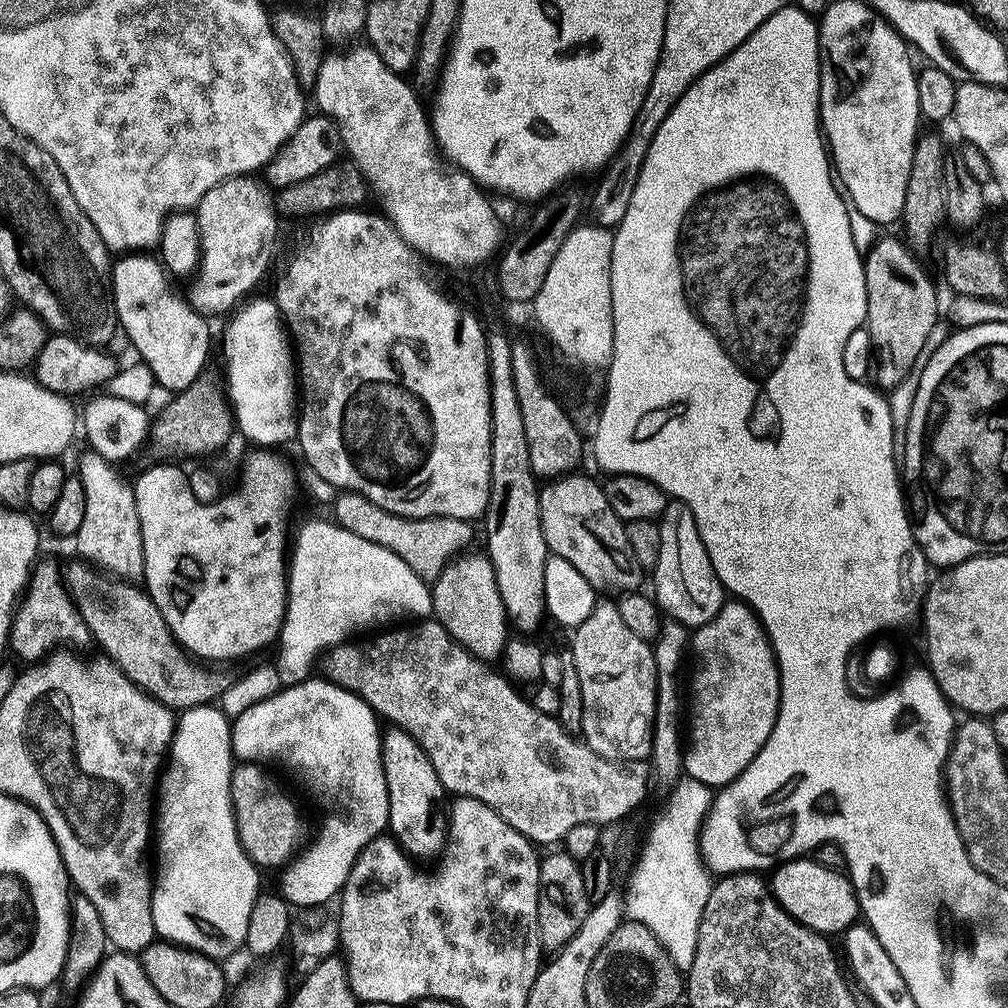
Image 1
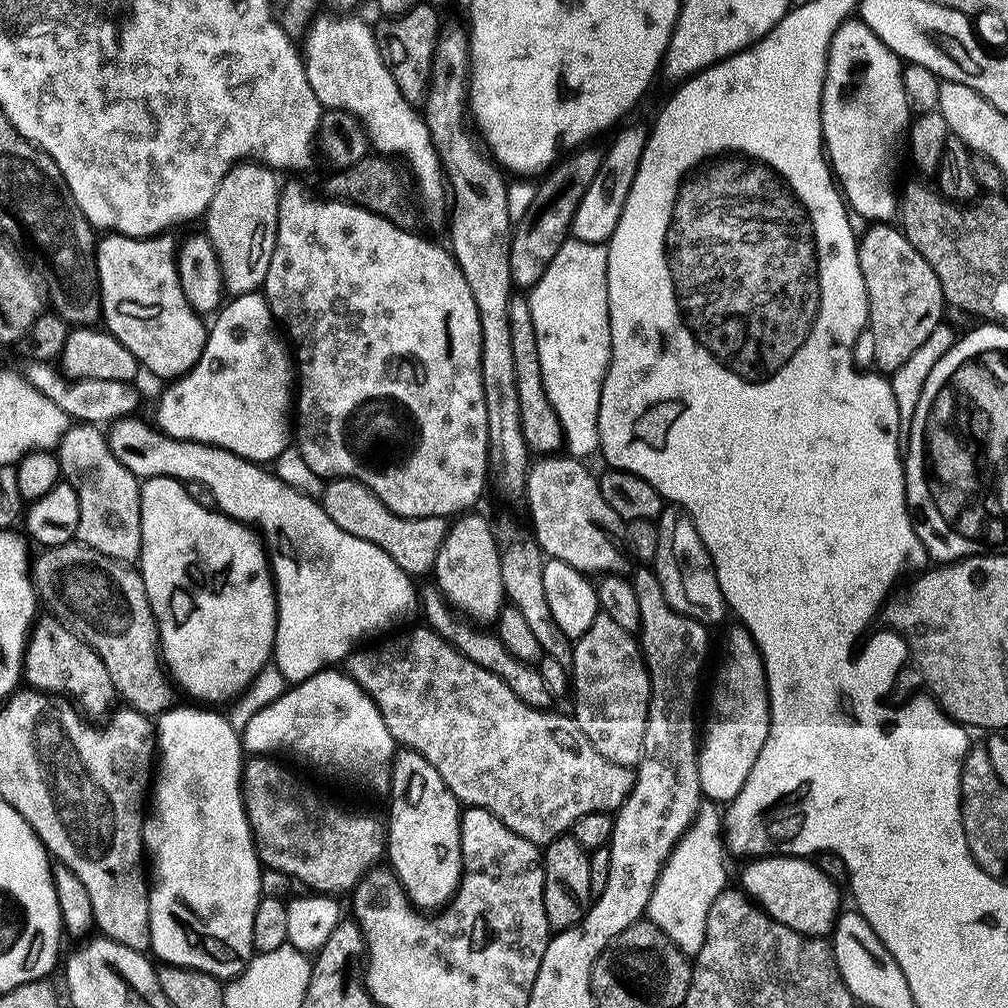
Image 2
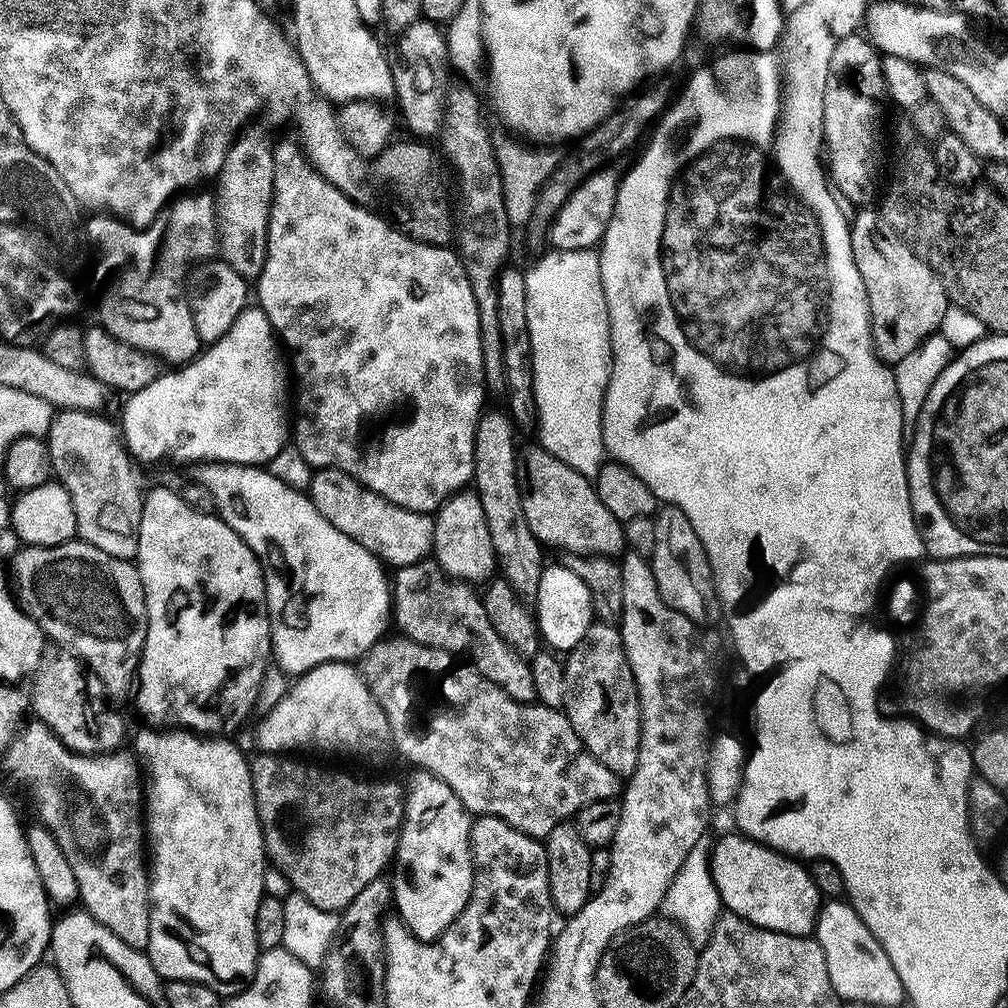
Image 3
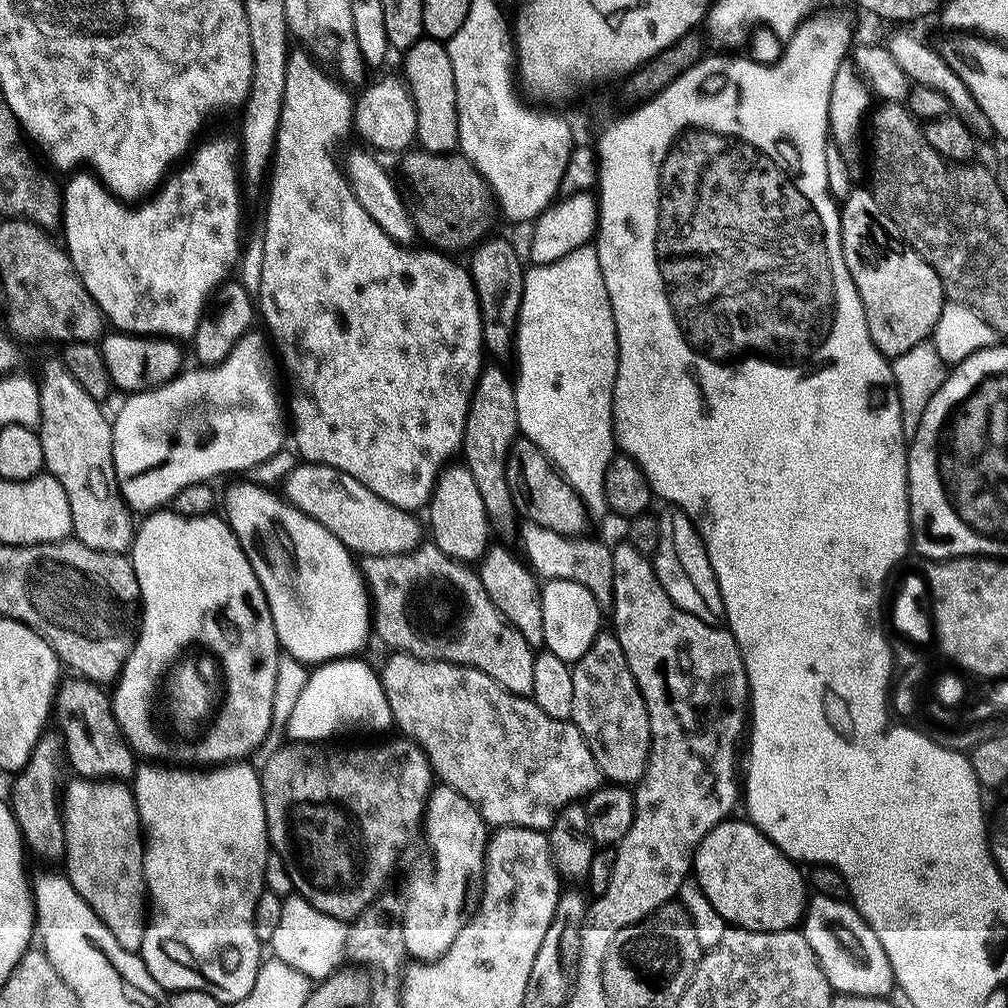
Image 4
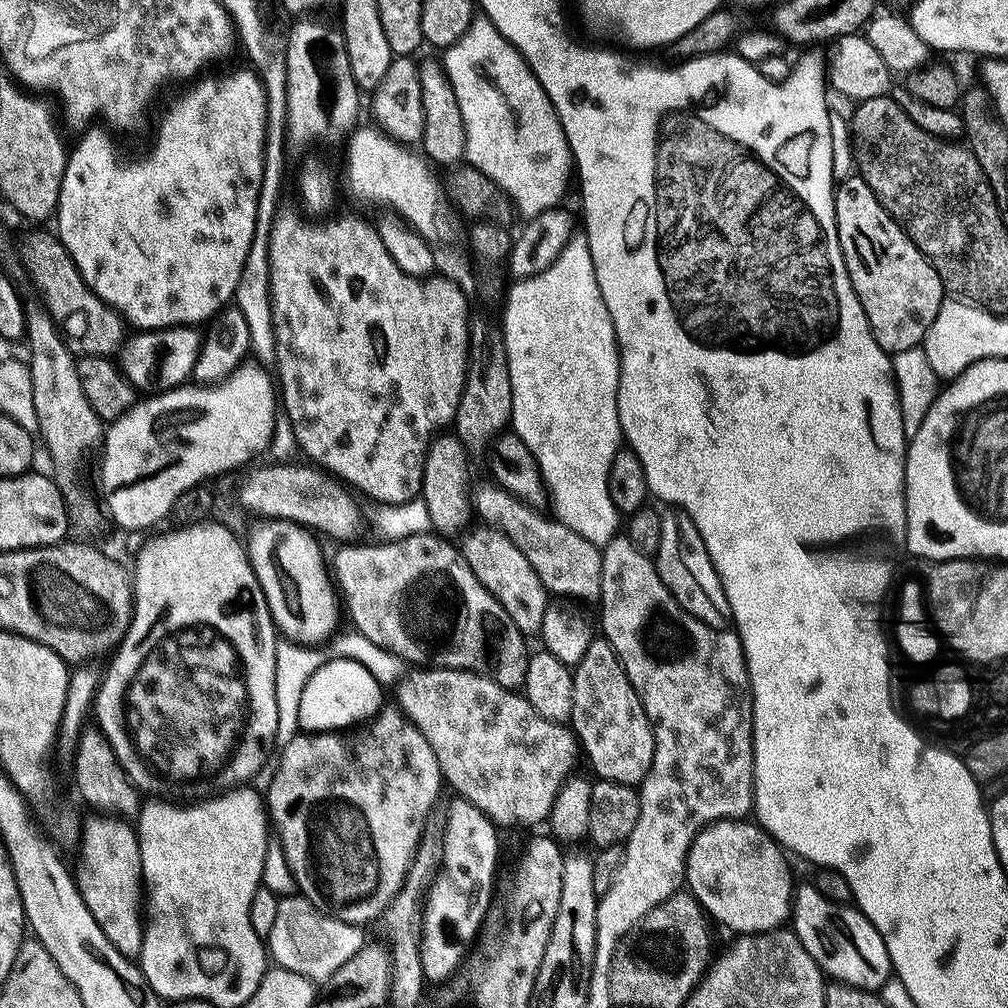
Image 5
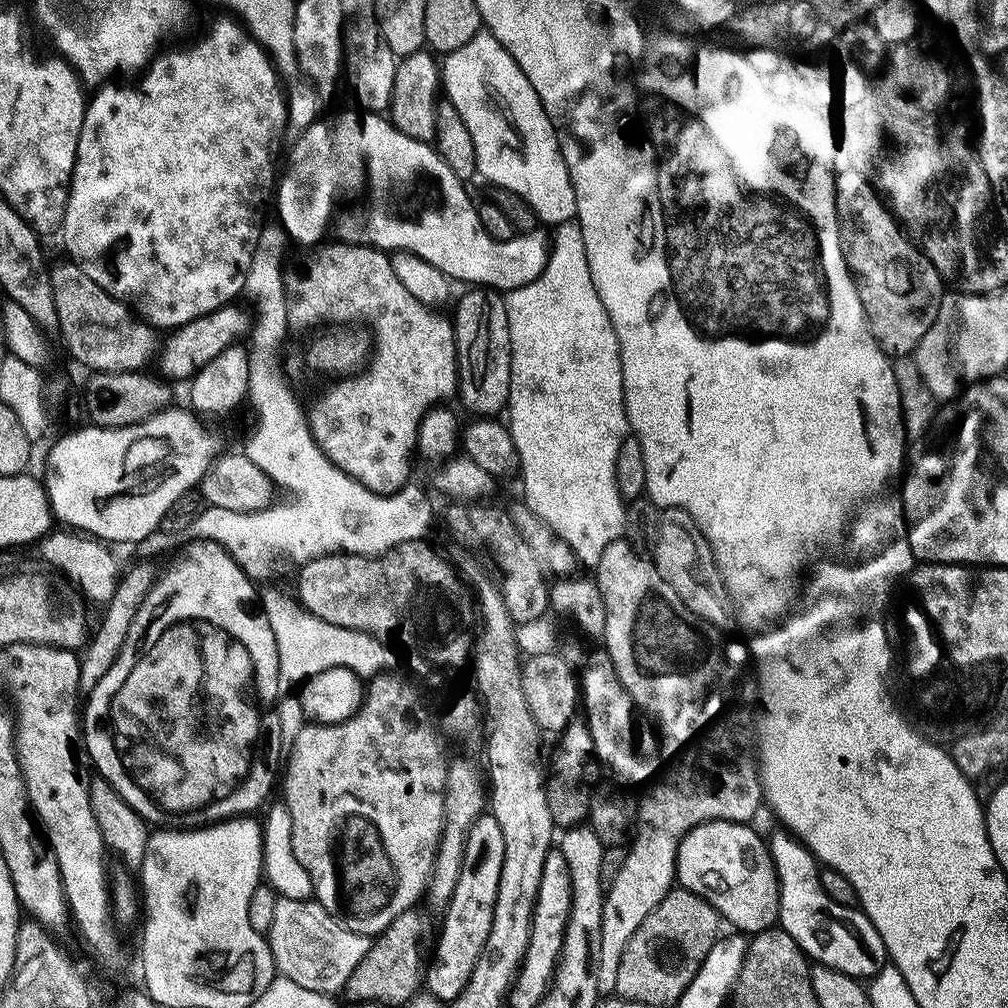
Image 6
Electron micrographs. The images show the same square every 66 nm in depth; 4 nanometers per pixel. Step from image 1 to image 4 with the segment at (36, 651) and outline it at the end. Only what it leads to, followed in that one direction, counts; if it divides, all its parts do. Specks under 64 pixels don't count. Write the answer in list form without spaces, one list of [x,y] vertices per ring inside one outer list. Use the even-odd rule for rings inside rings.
[[[83,678],[65,679],[56,693],[54,720],[58,731],[64,736],[66,760],[77,777],[97,782],[116,778],[123,768],[133,767],[130,749],[116,727],[116,717],[112,715],[109,693],[99,684]]]

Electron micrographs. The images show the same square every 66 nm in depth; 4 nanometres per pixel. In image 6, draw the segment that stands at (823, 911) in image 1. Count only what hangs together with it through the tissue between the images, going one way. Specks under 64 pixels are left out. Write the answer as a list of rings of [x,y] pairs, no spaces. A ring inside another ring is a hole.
[[[711,820],[709,824],[703,824],[692,830],[692,833],[680,843],[678,850],[678,858],[676,859],[676,878],[679,887],[685,888],[688,892],[692,892],[696,896],[701,896],[704,901],[712,907],[715,912],[720,915],[721,921],[733,924],[735,931],[740,934],[755,934],[757,932],[767,932],[770,928],[777,927],[780,919],[780,886],[779,876],[776,873],[775,862],[772,861],[769,841],[763,836],[760,837],[755,832],[755,827],[746,824],[735,824],[729,820]]]

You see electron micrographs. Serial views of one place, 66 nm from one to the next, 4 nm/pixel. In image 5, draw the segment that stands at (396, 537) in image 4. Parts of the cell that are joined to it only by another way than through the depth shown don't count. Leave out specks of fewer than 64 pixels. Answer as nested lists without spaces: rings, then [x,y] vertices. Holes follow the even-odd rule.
[[[271,464],[268,468],[249,469],[239,481],[238,499],[248,510],[252,510],[262,516],[263,519],[288,520],[294,524],[300,524],[309,531],[320,532],[336,539],[339,542],[350,542],[360,528],[360,510],[354,503],[352,495],[343,483],[336,480],[329,473],[314,466],[294,466],[296,464]]]

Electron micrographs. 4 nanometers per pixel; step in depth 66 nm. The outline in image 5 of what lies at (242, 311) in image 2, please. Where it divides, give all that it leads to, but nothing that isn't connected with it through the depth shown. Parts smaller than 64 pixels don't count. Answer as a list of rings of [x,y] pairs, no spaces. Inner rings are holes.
[[[245,362],[220,384],[185,386],[141,399],[136,407],[115,421],[102,441],[104,465],[100,468],[100,484],[104,487],[104,504],[108,507],[109,518],[128,532],[144,532],[164,519],[167,521],[178,498],[182,498],[186,490],[194,490],[222,475],[247,469],[256,462],[251,460],[267,453],[275,438],[278,421],[278,388],[268,374],[267,367],[257,362]]]

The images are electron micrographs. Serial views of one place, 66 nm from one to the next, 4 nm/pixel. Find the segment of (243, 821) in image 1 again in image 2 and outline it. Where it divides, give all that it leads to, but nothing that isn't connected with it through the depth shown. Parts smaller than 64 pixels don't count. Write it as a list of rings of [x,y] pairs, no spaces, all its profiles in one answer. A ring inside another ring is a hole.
[[[252,758],[244,766],[244,809],[248,815],[248,821],[252,827],[252,837],[256,840],[256,852],[260,856],[260,863],[265,869],[277,871],[278,874],[284,874],[297,885],[305,884],[316,894],[336,894],[334,892],[355,893],[356,887],[360,881],[377,867],[386,856],[386,828],[383,823],[380,824],[372,816],[363,816],[360,812],[347,812],[344,808],[339,808],[332,800],[327,800],[320,792],[315,792],[308,784],[303,784],[294,773],[288,768],[283,768],[277,761],[272,758]]]

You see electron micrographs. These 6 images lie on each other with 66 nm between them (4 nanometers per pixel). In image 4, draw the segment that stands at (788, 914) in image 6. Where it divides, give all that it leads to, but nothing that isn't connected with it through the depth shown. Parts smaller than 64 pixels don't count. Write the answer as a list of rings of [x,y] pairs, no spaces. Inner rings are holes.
[[[815,895],[810,901],[802,924],[802,934],[818,954],[823,972],[833,991],[839,995],[887,999],[895,993],[896,975],[881,939],[847,901]]]

